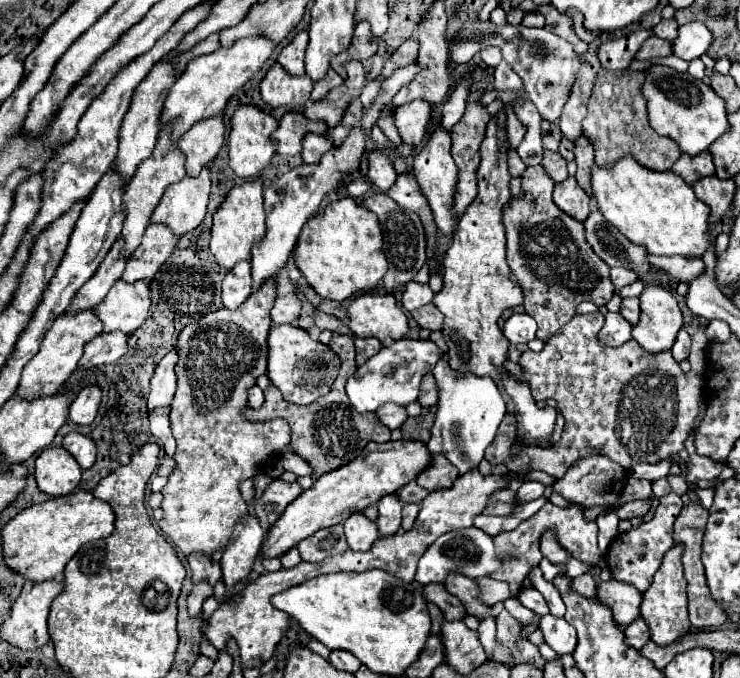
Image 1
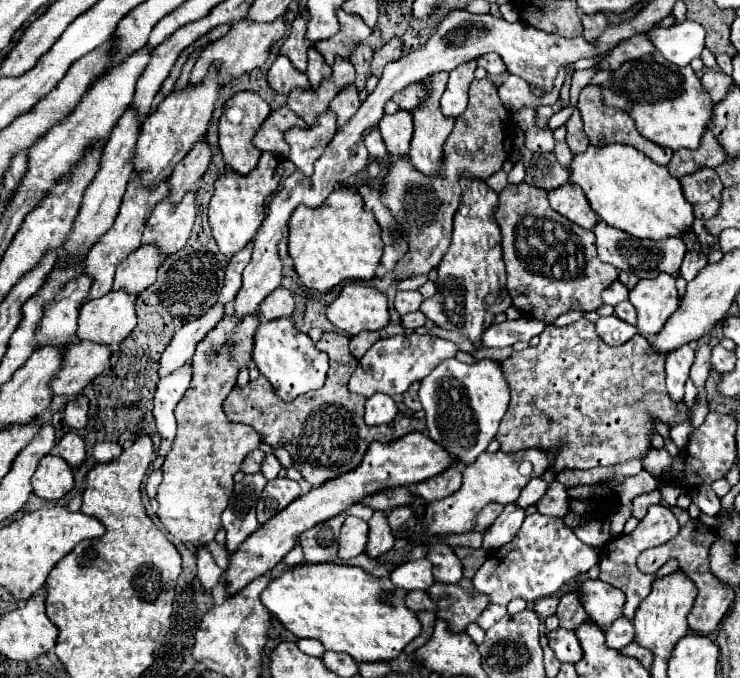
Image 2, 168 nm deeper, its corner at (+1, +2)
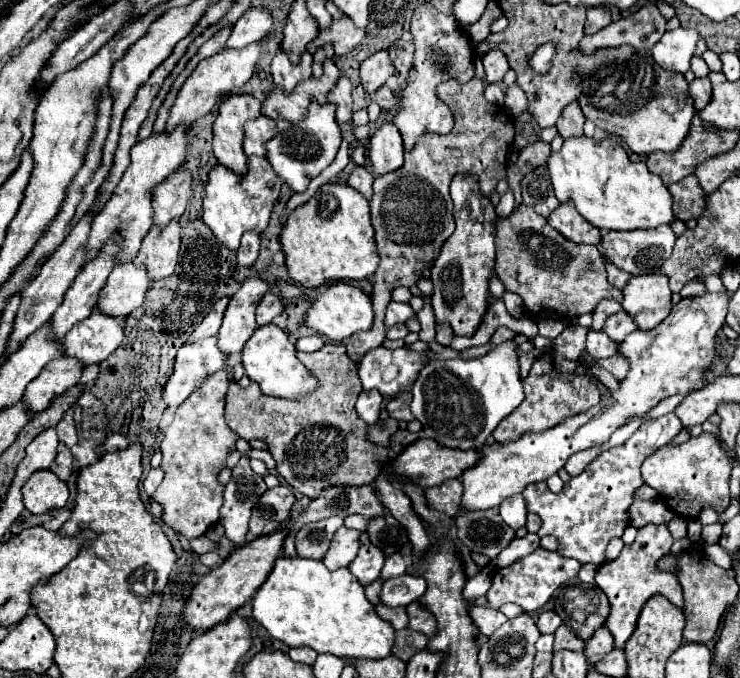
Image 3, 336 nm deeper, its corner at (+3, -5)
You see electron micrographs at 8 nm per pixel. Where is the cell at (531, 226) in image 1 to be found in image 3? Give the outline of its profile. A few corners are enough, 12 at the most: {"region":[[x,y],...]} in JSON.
{"region":[[531,206],[497,218],[497,278],[531,320],[621,302],[599,246]]}

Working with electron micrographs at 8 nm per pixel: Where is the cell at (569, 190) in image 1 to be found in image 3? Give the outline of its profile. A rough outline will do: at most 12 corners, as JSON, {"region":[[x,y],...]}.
{"region":[[559,204],[547,222],[571,242],[599,244],[599,228],[573,204]]}

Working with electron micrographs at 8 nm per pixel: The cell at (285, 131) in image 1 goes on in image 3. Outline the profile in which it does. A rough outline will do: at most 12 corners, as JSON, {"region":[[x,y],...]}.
{"region":[[259,116],[245,124],[243,150],[265,158],[265,142],[279,134],[277,120]]}

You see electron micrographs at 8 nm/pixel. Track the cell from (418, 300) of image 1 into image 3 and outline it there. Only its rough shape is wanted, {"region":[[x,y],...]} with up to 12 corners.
{"region":[[389,302],[385,326],[407,322],[417,312],[407,302]]}

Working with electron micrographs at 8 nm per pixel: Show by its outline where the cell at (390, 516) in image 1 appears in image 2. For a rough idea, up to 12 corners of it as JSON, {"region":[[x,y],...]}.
{"region":[[385,513],[369,519],[369,541],[363,553],[379,559],[391,551],[391,535]]}

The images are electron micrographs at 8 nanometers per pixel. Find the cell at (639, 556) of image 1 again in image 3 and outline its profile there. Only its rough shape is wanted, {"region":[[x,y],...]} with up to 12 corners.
{"region":[[663,524],[599,566],[611,602],[605,626],[623,648],[643,604],[661,594],[683,606],[681,584],[657,560],[671,550]]}

